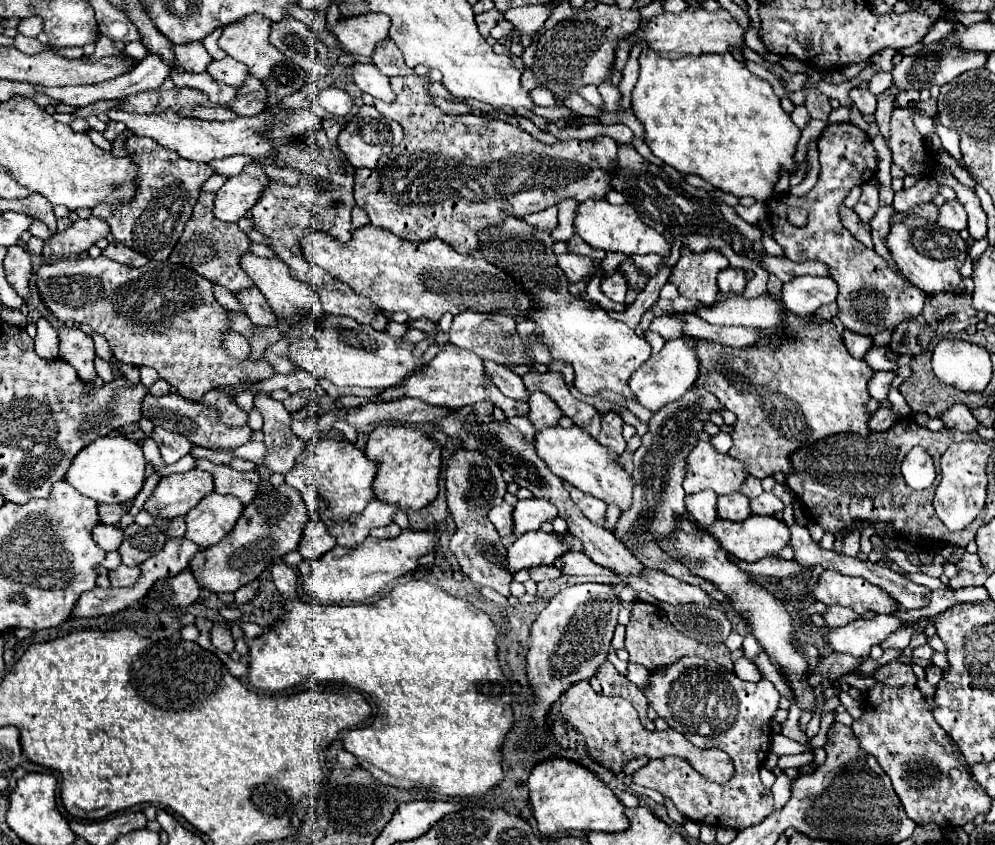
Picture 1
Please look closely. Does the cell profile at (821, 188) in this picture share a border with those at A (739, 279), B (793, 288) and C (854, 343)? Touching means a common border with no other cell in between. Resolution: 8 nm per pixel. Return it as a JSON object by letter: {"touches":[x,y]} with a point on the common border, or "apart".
{"A":"apart","B":{"touches":[836,286]},"C":{"touches":[858,334]}}

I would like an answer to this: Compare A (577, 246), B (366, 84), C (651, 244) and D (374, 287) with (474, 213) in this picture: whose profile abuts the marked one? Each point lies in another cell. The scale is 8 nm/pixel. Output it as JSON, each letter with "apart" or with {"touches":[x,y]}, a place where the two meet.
{"A":"apart","B":{"touches":[393,93]},"C":{"touches":[592,198]},"D":{"touches":[419,241]}}

